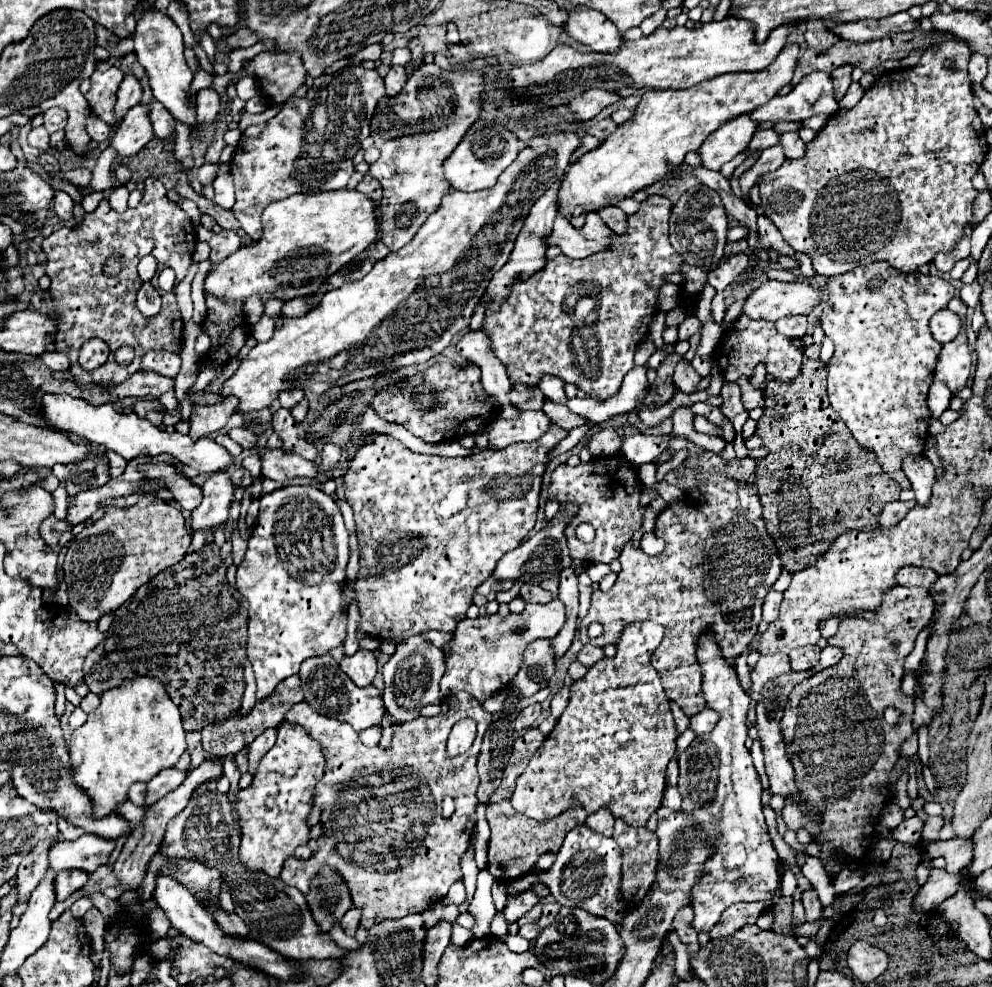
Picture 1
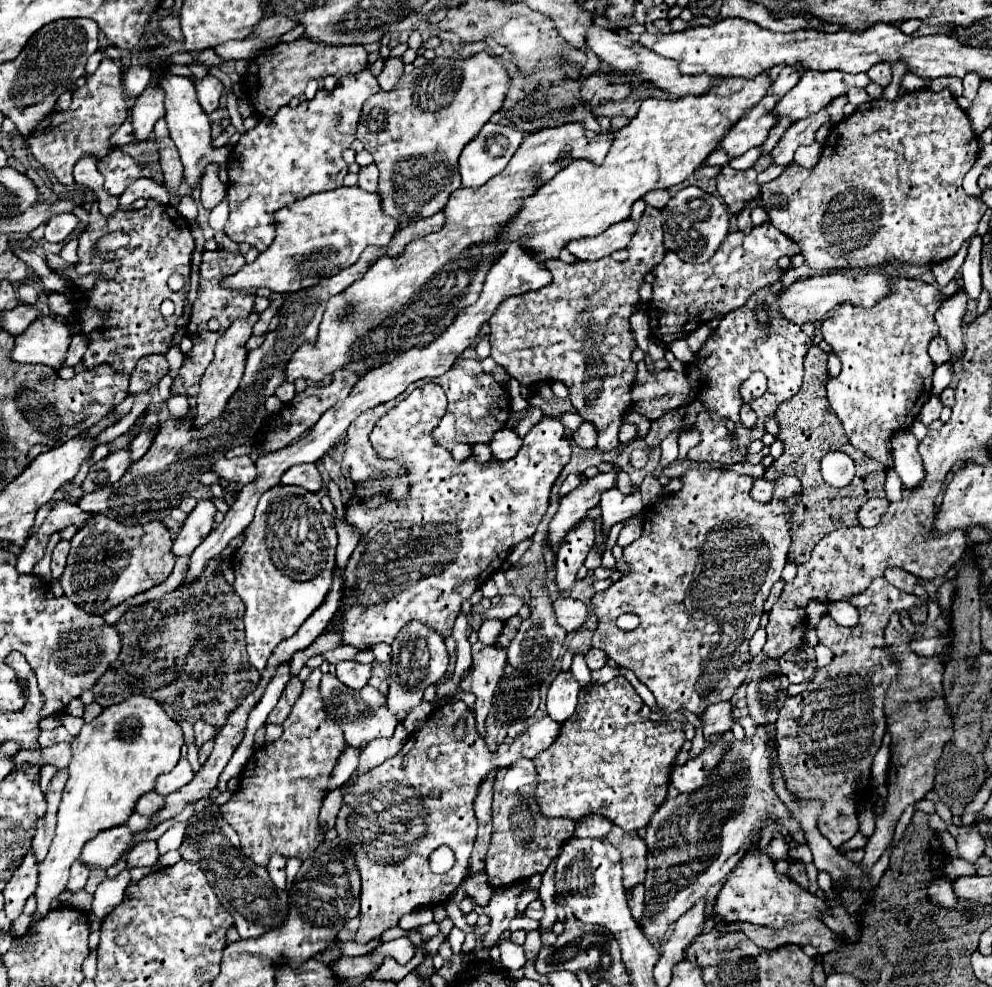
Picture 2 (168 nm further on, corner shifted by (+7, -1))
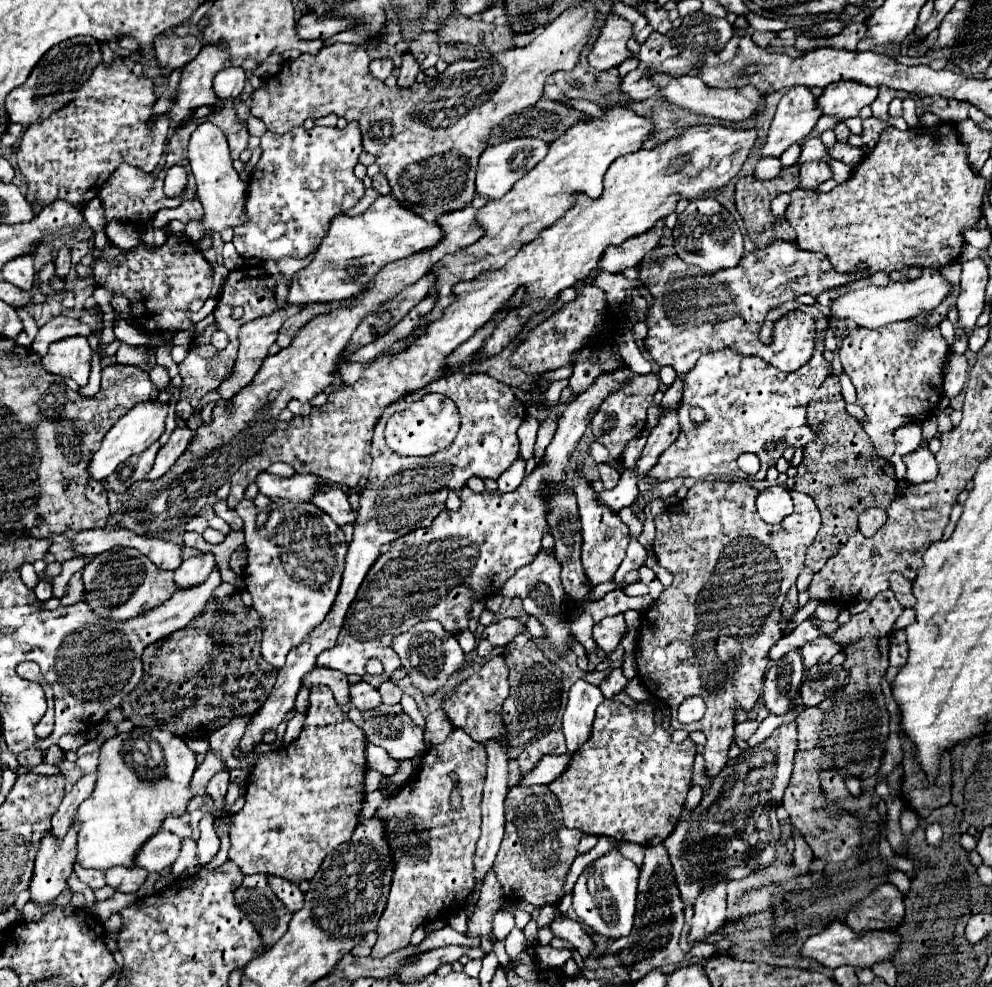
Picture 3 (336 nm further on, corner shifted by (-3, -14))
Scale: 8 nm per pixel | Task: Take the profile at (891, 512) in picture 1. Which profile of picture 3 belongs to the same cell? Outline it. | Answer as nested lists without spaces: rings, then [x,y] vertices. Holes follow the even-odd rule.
[[[868,508],[858,516],[858,532],[862,532],[868,538],[874,536],[876,530],[886,522],[886,516],[888,514],[882,508]]]

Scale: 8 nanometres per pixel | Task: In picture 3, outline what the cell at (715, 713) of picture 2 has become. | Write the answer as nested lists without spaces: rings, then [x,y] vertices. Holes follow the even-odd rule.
[[[746,720],[746,722],[742,722],[742,724],[736,724],[734,734],[736,734],[738,738],[742,738],[742,740],[748,740],[748,738],[758,730],[758,726],[760,726],[758,720]]]

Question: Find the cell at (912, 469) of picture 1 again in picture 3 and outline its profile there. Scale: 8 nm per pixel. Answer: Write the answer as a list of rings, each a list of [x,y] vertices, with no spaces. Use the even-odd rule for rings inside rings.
[[[922,442],[918,450],[906,454],[902,460],[904,460],[906,470],[908,470],[908,482],[912,482],[912,484],[930,482],[938,476],[934,454],[928,450],[926,442]]]

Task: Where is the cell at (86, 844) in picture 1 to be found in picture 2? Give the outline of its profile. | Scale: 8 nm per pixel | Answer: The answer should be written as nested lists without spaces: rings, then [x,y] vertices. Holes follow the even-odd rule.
[[[124,825],[100,831],[100,835],[96,835],[84,845],[84,851],[80,853],[78,859],[90,869],[92,867],[108,869],[126,851],[126,847],[130,847],[130,841],[132,833]]]

